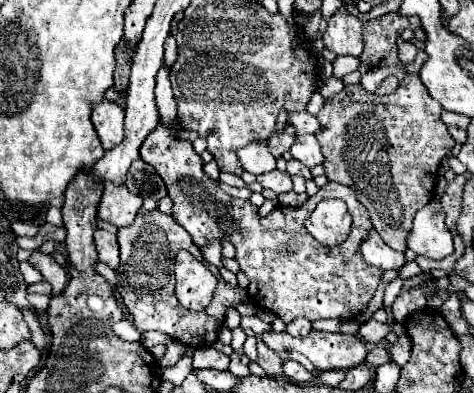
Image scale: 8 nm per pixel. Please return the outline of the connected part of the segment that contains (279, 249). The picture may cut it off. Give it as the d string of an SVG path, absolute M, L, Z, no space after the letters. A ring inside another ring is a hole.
M158 124L158 128L144 140L140 158L154 166L164 180L168 196L174 204L172 218L186 228L198 248L204 248L214 240L230 240L234 244L236 262L250 280L248 296L252 306L274 312L286 324L298 316L304 316L310 322L320 318L352 320L360 316L374 296L382 272L366 264L360 256L360 242L372 224L366 208L356 200L348 186L328 182L300 208L278 206L270 214L260 216L258 208L248 200L228 196L216 180L210 180L204 174L204 162L194 152L192 144L172 138L162 124ZM326 198L342 198L352 214L350 236L346 242L334 248L316 242L316 238L310 236L304 226L304 220L314 212L316 204Z

